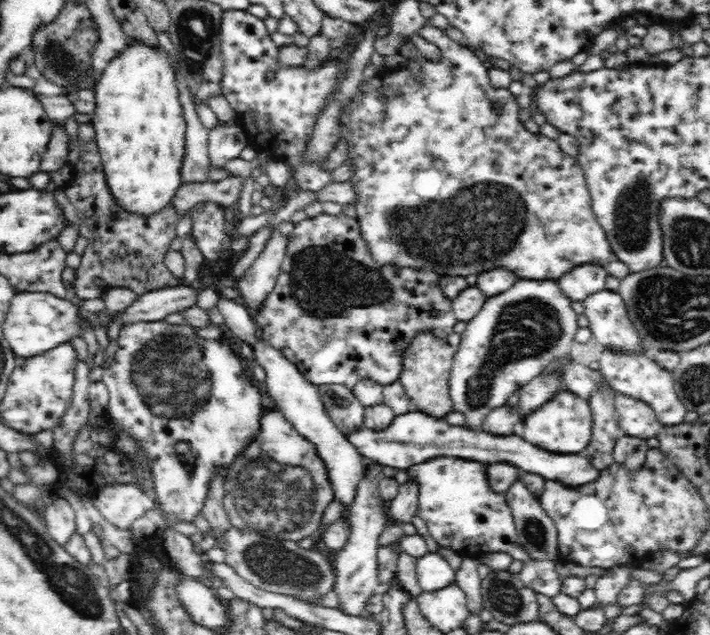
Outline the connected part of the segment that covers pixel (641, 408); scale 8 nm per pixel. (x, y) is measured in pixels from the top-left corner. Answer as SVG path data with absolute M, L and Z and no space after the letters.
M616 394L614 400L618 424L626 435L641 440L657 437L663 424L646 401L620 394Z

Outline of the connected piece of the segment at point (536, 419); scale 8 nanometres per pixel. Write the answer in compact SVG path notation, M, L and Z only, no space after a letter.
M560 389L520 422L520 436L538 448L555 453L581 453L591 440L591 408L586 398Z

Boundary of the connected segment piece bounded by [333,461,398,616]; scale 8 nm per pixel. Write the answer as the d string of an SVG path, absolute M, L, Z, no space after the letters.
M369 461L367 469L363 473L361 481L358 483L354 502L350 504L350 534L346 544L336 553L333 561L333 568L337 575L335 578L334 590L340 602L342 613L363 616L365 602L370 595L385 594L389 589L398 584L395 577L386 584L380 583L377 577L377 550L378 538L382 530L386 527L386 515L382 509L382 499L379 496L379 482L383 479L382 464Z

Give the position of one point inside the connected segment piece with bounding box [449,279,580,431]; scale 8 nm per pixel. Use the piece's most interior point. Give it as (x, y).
(519, 332)

